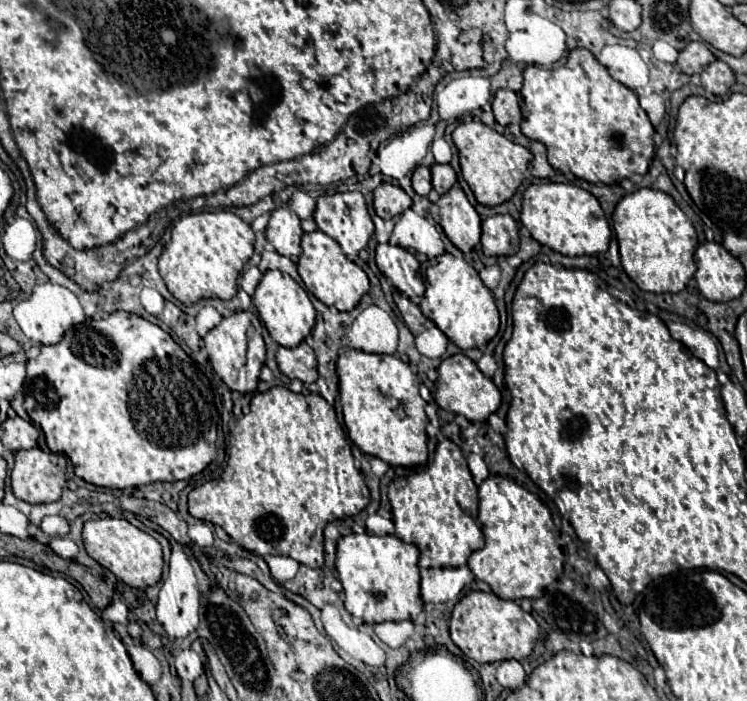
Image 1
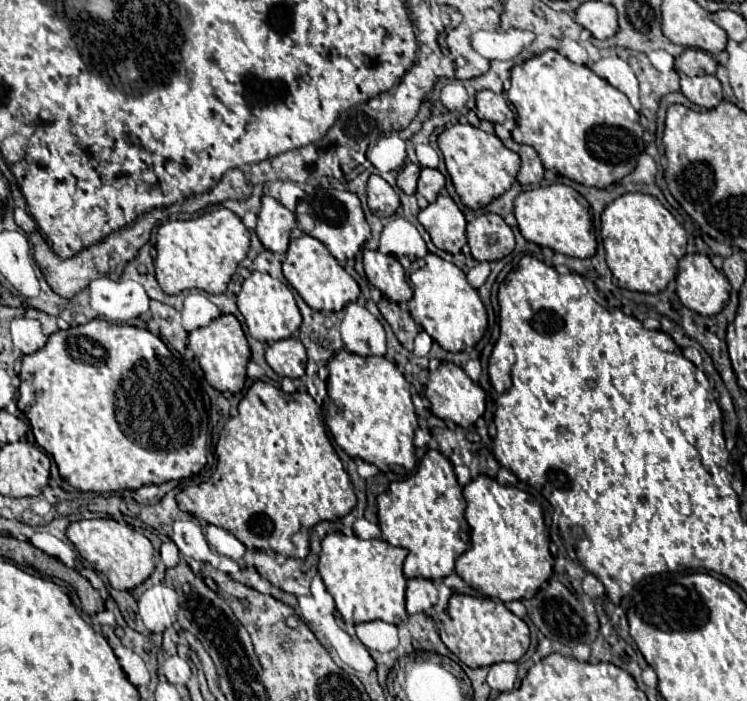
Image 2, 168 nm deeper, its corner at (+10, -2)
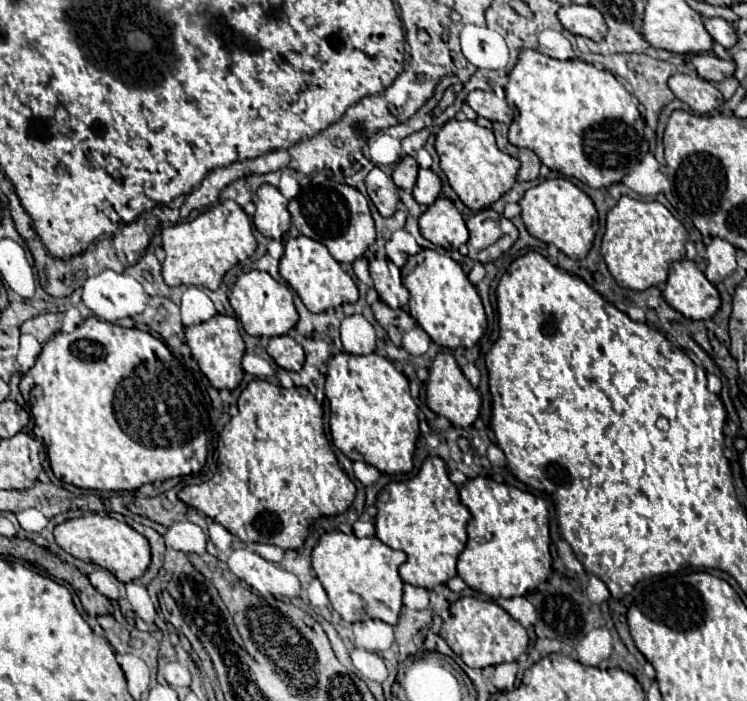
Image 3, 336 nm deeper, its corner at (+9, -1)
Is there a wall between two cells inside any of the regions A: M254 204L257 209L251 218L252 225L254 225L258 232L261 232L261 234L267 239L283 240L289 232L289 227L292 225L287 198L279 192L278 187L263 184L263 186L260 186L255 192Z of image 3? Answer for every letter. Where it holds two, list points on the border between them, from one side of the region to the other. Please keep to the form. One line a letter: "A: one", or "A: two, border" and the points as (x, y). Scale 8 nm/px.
A: one

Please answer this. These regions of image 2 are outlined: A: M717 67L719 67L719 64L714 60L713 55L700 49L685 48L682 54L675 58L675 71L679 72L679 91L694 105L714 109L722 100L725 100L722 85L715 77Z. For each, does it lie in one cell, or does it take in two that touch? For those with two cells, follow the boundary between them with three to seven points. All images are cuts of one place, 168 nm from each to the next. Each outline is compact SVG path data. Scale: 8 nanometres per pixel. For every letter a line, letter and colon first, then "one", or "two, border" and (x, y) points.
A: two, border (679, 74), (683, 72), (689, 76), (702, 75), (704, 73), (714, 75)

